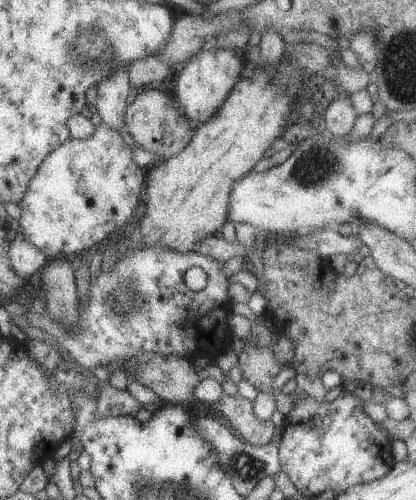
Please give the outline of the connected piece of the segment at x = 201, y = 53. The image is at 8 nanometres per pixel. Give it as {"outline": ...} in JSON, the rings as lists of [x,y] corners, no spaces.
{"outline":[[[209,44],[195,51],[188,61],[179,67],[175,84],[175,100],[180,104],[185,116],[194,126],[205,122],[221,106],[233,84],[240,75],[241,60],[233,49],[213,47]]]}

